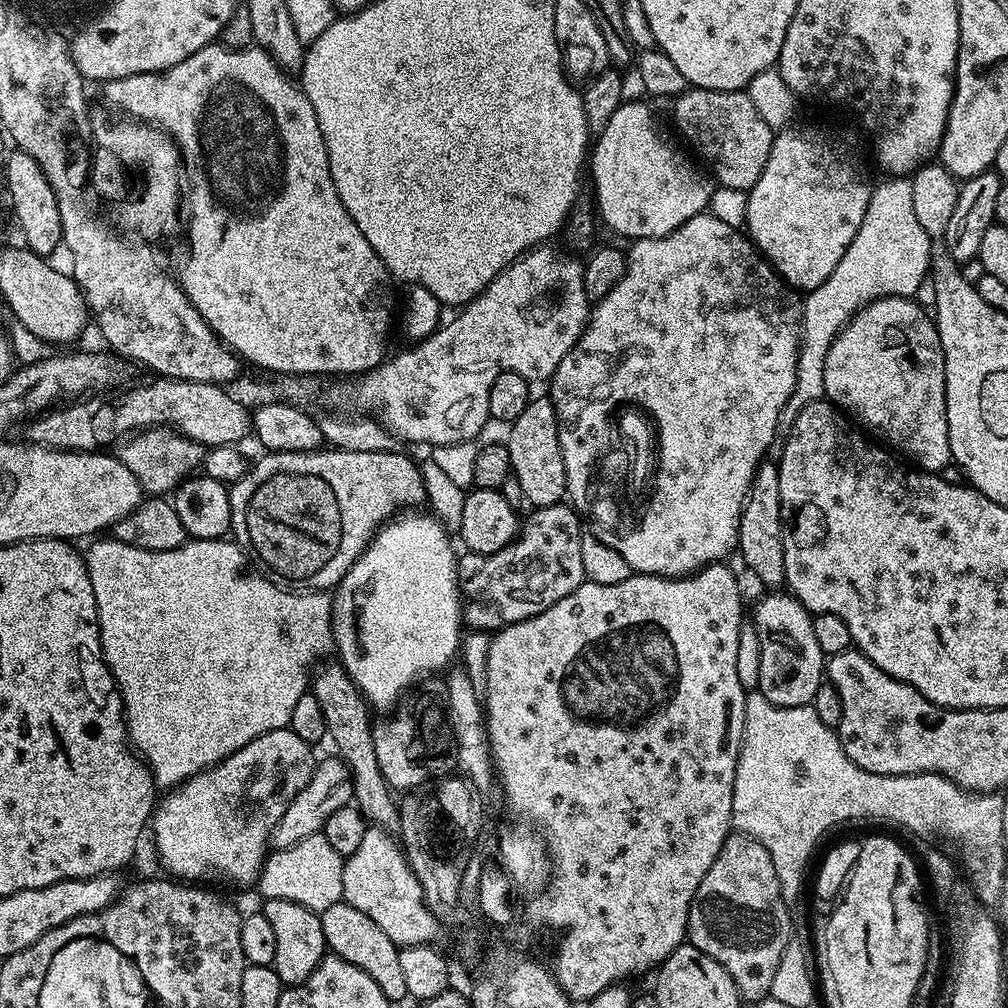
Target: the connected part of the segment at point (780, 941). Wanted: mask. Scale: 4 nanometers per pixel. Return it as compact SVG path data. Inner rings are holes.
M729 832L718 858L714 858L714 866L706 870L706 878L702 878L702 886L698 886L690 902L687 939L702 954L721 964L734 978L741 997L751 1002L768 996L793 927L766 846L745 832Z

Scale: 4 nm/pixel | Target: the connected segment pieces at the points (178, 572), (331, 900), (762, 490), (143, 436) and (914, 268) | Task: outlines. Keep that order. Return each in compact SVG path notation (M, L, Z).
M115 538L107 539L97 539L92 542L97 542L97 544L90 545L88 552L86 551L88 573L90 582L94 586L94 598L100 619L100 650L104 653L104 660L112 671L112 677L116 679L116 687L119 688L120 696L124 700L124 719L128 725L129 741L152 771L152 778L156 781L157 789L171 790L177 784L182 784L192 776L198 775L199 772L211 768L214 764L219 764L242 746L254 742L254 738L279 728L289 727L294 706L298 706L298 698L305 695L310 684L308 664L315 665L317 661L324 658L319 658L319 656L333 651L333 597L324 590L289 590L259 571L251 572L248 569L250 560L244 549L228 538L189 539L174 550L161 552L142 550L138 546Z
M323 834L311 836L310 838L302 838L302 842L298 842L289 848L281 848L273 851L265 859L264 869L260 872L258 881L258 889L260 888L262 894L261 897L264 900L290 898L290 902L298 902L302 906L306 906L315 912L325 912L330 906L334 906L343 901L342 870L344 869L344 861L345 857L340 856L338 850L334 850L334 846L330 846L330 842L326 842Z
M763 461L756 470L751 490L744 501L739 518L738 553L755 576L770 590L783 587L785 578L785 548L783 520L781 518L781 494L778 481L779 467L773 461Z
M167 426L145 428L127 437L119 448L118 455L126 470L130 470L134 478L138 478L141 489L148 494L171 493L201 467L205 454L201 445Z
M884 178L879 185L873 187L870 194L870 202L866 206L866 218L862 218L862 226L858 226L858 234L854 234L854 242L842 254L842 262L834 266L834 274L822 282L822 286L811 289L803 297L802 307L804 316L800 319L800 353L798 354L798 366L796 367L796 381L794 390L786 402L786 406L780 415L785 425L791 426L796 416L806 405L824 396L824 359L828 353L828 347L836 340L836 336L852 320L852 317L876 300L883 296L907 296L915 297L920 283L925 283L930 272L932 263L933 237L928 236L926 230L918 222L917 215L913 209L913 191L911 190L911 179L908 178Z

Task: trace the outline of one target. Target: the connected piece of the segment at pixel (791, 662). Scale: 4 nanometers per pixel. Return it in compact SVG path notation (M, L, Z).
M776 590L764 596L750 620L762 646L762 671L758 689L774 706L789 708L811 704L818 686L826 676L826 657L814 638L813 613L791 594Z

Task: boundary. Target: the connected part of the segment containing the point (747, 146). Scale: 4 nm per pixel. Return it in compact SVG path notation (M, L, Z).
M689 87L675 97L673 104L676 104L672 108L672 116L676 119L677 130L688 139L687 147L693 153L696 151L712 167L715 183L719 187L751 192L754 182L762 178L762 170L766 170L774 130L766 118L758 114L747 91Z

